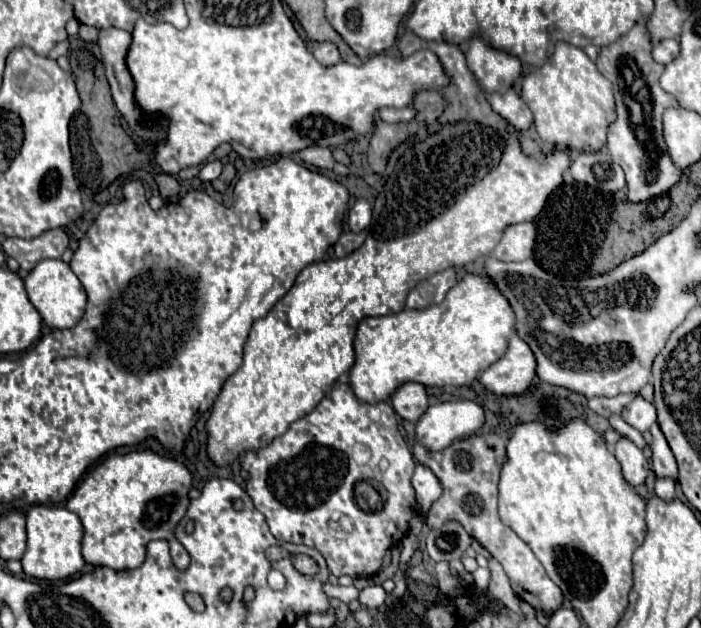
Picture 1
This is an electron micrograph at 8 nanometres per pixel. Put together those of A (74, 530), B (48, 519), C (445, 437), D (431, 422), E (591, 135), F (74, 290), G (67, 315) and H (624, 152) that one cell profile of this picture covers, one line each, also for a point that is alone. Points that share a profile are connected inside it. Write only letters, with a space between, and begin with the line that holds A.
A B
C D
E
F G
H

